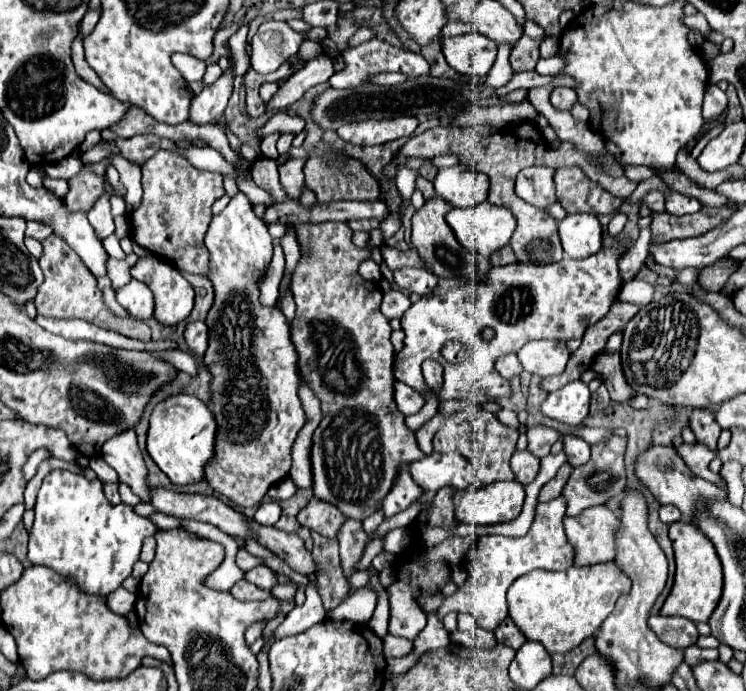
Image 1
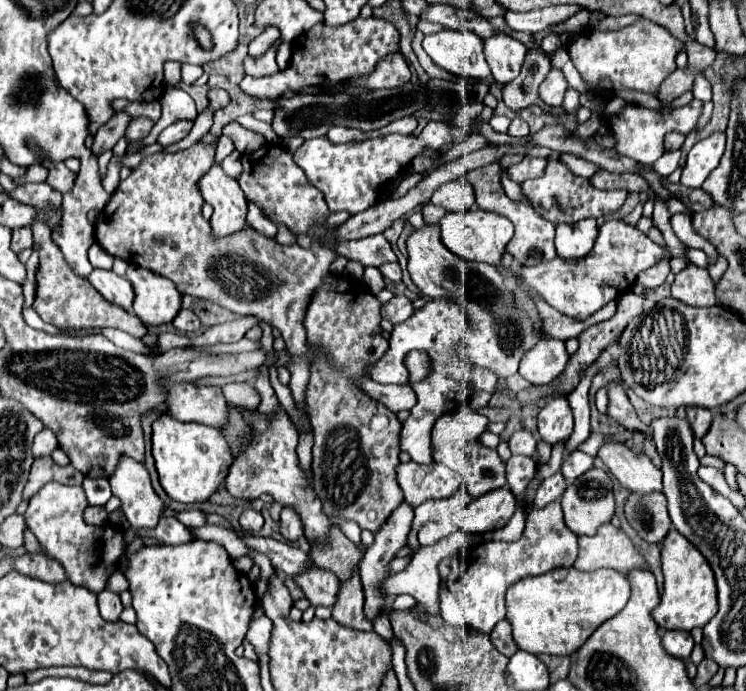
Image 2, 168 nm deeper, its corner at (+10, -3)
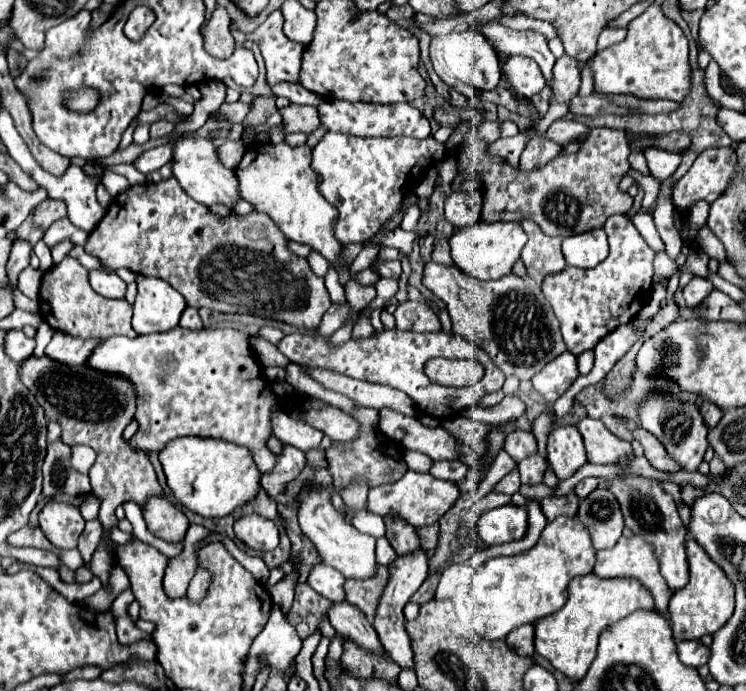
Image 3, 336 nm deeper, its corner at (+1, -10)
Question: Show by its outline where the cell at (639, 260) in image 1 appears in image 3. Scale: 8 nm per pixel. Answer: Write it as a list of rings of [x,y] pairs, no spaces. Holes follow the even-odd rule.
[[[670,176],[661,182],[658,203],[652,216],[660,238],[665,244],[667,255],[672,260],[675,260],[681,252],[683,239],[674,223],[675,207],[672,202],[672,186],[673,176]]]

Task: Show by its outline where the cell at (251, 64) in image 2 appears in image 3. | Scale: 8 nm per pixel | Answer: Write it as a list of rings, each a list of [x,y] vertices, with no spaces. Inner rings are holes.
[[[283,82],[283,84],[273,86],[271,90],[273,90],[273,94],[275,94],[275,96],[285,96],[285,98],[289,98],[291,102],[295,102],[295,104],[299,105],[317,106],[317,104],[321,102],[321,98],[319,98],[319,96],[315,96],[313,92],[305,90],[305,88],[303,88],[303,86],[299,86],[299,84]]]

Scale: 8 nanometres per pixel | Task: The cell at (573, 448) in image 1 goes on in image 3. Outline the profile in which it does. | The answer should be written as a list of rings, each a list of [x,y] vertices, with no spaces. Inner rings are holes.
[[[585,478],[585,480],[581,480],[581,482],[575,486],[575,494],[577,494],[579,498],[587,498],[597,486],[599,486],[599,478]]]

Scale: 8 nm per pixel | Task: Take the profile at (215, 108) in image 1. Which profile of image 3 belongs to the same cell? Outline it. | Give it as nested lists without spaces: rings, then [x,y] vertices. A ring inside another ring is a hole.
[[[163,144],[163,146],[157,146],[157,148],[151,148],[147,152],[143,152],[135,162],[133,166],[143,172],[143,174],[149,174],[153,170],[159,170],[163,164],[167,164],[171,160],[171,144]]]

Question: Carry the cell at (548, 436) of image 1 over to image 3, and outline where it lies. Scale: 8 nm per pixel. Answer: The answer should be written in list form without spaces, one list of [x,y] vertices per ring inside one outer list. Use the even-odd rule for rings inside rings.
[[[513,430],[511,434],[507,434],[505,452],[507,452],[515,462],[521,462],[523,458],[527,458],[527,456],[531,456],[531,454],[537,452],[535,436],[533,436],[529,430]]]

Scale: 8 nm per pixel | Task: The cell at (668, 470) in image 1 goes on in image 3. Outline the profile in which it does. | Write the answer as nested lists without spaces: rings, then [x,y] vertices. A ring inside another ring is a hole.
[[[583,418],[577,424],[579,434],[583,436],[587,448],[587,460],[593,464],[613,464],[631,454],[631,444],[613,436],[601,420]]]

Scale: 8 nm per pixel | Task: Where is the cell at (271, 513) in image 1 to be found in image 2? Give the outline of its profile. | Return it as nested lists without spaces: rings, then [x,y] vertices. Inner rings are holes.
[[[246,509],[242,515],[240,515],[240,525],[244,531],[252,533],[252,531],[260,531],[260,527],[264,525],[264,517],[260,511],[256,509]]]

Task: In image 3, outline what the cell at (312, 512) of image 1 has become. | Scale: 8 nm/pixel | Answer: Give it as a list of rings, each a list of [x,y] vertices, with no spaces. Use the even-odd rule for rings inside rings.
[[[379,566],[377,576],[371,580],[347,580],[347,602],[357,606],[371,622],[375,618],[375,604],[379,604],[379,596],[383,596],[383,588],[387,586],[387,568]]]

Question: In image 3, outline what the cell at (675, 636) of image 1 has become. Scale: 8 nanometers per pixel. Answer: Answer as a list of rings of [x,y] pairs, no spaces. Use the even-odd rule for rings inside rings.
[[[683,640],[677,644],[677,652],[679,652],[679,660],[687,666],[701,666],[707,664],[711,652],[705,644],[701,644],[699,640]]]

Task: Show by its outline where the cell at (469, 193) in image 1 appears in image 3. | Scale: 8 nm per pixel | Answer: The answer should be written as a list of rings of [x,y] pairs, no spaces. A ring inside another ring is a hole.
[[[453,192],[445,200],[445,218],[457,228],[473,226],[479,222],[481,204],[483,198],[479,192]]]

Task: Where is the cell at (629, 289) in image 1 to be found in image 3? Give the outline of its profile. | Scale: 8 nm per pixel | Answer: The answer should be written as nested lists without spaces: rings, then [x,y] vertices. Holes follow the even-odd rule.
[[[477,222],[473,226],[455,230],[455,234],[449,239],[449,246],[453,264],[461,272],[479,280],[497,280],[511,272],[513,264],[519,260],[525,242],[527,234],[523,232],[519,222]]]

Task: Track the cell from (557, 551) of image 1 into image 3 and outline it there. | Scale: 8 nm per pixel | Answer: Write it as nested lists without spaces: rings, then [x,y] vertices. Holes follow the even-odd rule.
[[[559,516],[547,522],[537,544],[527,552],[491,558],[481,564],[473,574],[471,590],[467,594],[475,632],[485,640],[499,640],[521,624],[557,612],[567,602],[569,580],[593,572],[595,552],[587,528],[583,528],[575,518]]]

